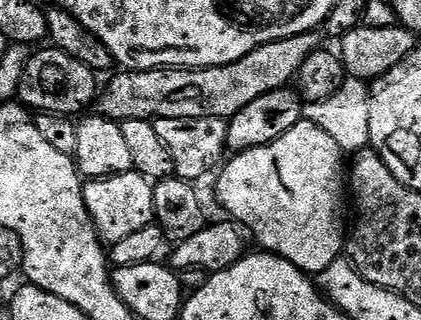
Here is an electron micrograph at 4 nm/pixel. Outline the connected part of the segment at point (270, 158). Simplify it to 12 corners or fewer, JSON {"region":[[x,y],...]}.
{"region":[[303,118],[221,165],[235,225],[301,272],[343,255],[344,153]]}

